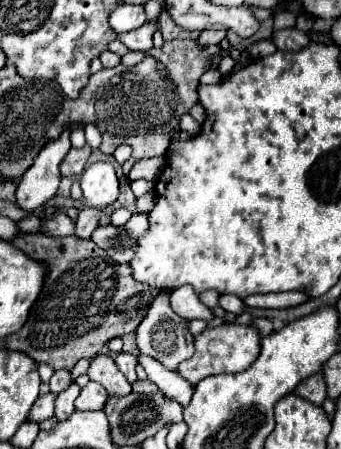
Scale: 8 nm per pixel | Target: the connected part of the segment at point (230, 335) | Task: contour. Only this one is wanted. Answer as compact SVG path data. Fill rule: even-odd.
M224 323L216 329L206 329L194 339L196 351L190 359L186 359L180 365L180 375L196 385L200 379L210 377L210 375L220 375L220 373L238 373L242 369L248 369L250 363L256 359L260 351L260 333L252 325L230 325Z

